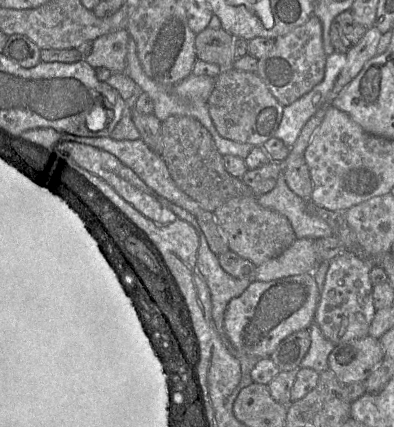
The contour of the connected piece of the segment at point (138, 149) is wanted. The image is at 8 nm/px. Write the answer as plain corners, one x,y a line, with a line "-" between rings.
76,136
75,142
90,145
115,155
125,165
130,167
149,187
174,204
186,209
193,215
197,215
204,209
190,196
183,192
170,175
163,158
154,152
140,138
137,140
115,140
111,137
80,137

